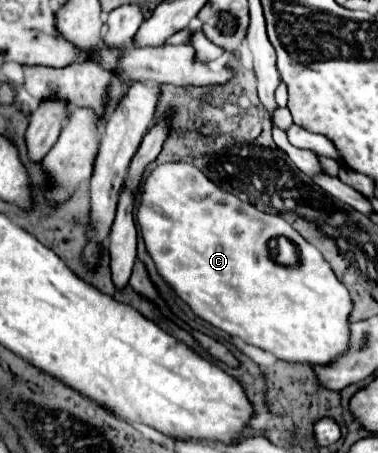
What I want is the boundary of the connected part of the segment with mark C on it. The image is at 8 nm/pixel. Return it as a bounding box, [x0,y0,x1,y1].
[137,162,353,366]

